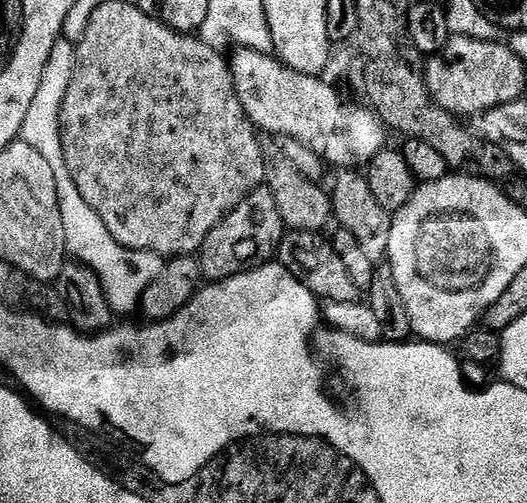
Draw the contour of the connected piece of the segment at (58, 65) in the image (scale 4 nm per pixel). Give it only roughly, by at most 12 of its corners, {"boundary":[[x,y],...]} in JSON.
{"boundary":[[75,43],[53,44],[20,140],[44,154],[56,178],[60,212],[86,218],[64,158],[64,95]]}

